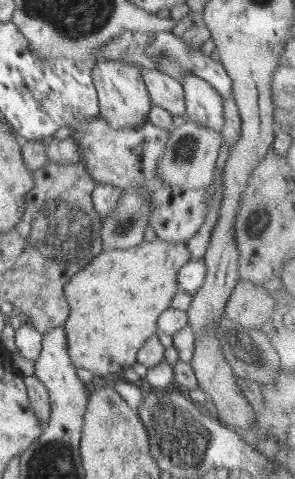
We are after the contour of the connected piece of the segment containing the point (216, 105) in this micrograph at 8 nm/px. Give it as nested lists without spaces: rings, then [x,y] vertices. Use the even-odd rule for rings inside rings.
[[[186,74],[180,82],[184,89],[186,118],[221,131],[225,122],[223,99],[218,91],[204,79],[194,74]]]

